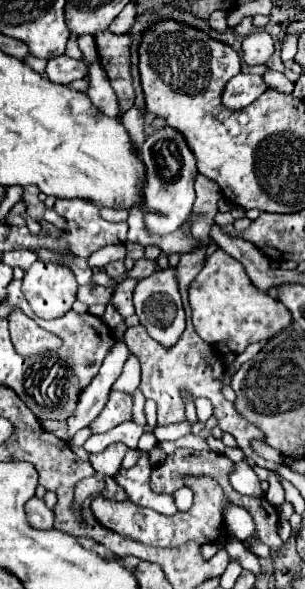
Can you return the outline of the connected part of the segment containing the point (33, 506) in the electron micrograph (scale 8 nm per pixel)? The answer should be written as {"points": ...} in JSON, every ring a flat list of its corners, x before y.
{"points":[[31,498,25,504,25,516,33,528,39,528,39,530,51,530,53,528,53,510,47,508,45,502,39,498]]}

